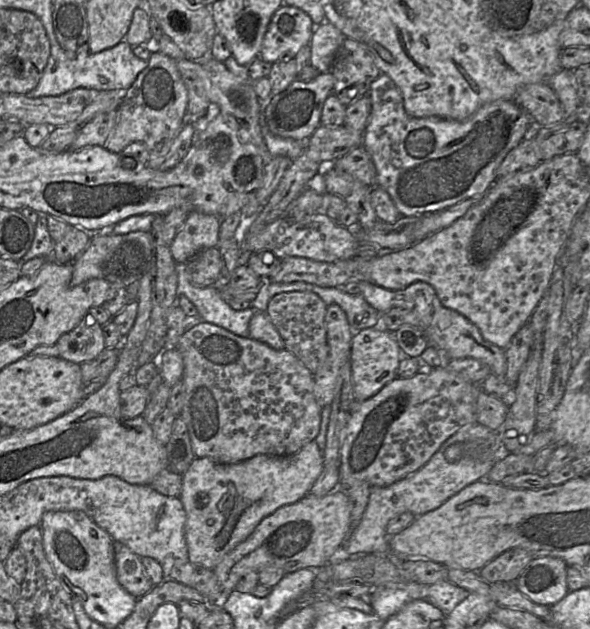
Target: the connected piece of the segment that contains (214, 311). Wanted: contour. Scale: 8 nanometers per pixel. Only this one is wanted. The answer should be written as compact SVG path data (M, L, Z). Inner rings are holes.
M188 266L179 270L177 292L186 296L197 308L198 318L220 326L237 336L249 337L249 323L257 312L253 307L237 311L230 307L223 297L219 285L200 287L194 284L188 273Z

